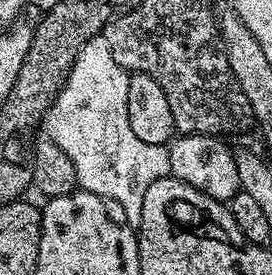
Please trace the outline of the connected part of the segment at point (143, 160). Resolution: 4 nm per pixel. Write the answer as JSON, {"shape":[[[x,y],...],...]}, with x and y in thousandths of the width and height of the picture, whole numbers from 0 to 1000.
{"shape":[[[386,131],[342,138],[309,160],[294,204],[279,204],[228,331],[184,375],[162,433],[162,487],[265,582],[298,687],[393,738],[434,735],[445,789],[467,811],[500,815],[515,800],[515,756],[529,756],[544,669],[629,644],[625,553],[610,531],[529,524],[529,509],[485,480],[463,360],[474,302],[478,269],[426,233]]]}

